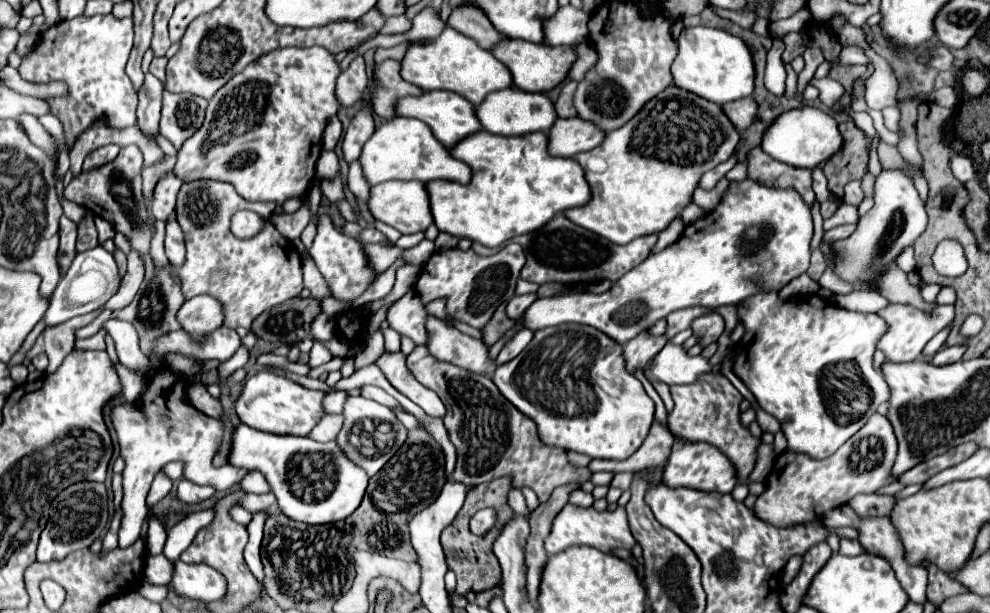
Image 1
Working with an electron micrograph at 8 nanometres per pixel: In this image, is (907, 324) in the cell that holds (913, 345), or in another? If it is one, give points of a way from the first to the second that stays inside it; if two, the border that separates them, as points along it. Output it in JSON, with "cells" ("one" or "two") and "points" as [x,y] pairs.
{"cells":"one","points":[[906,346]]}

